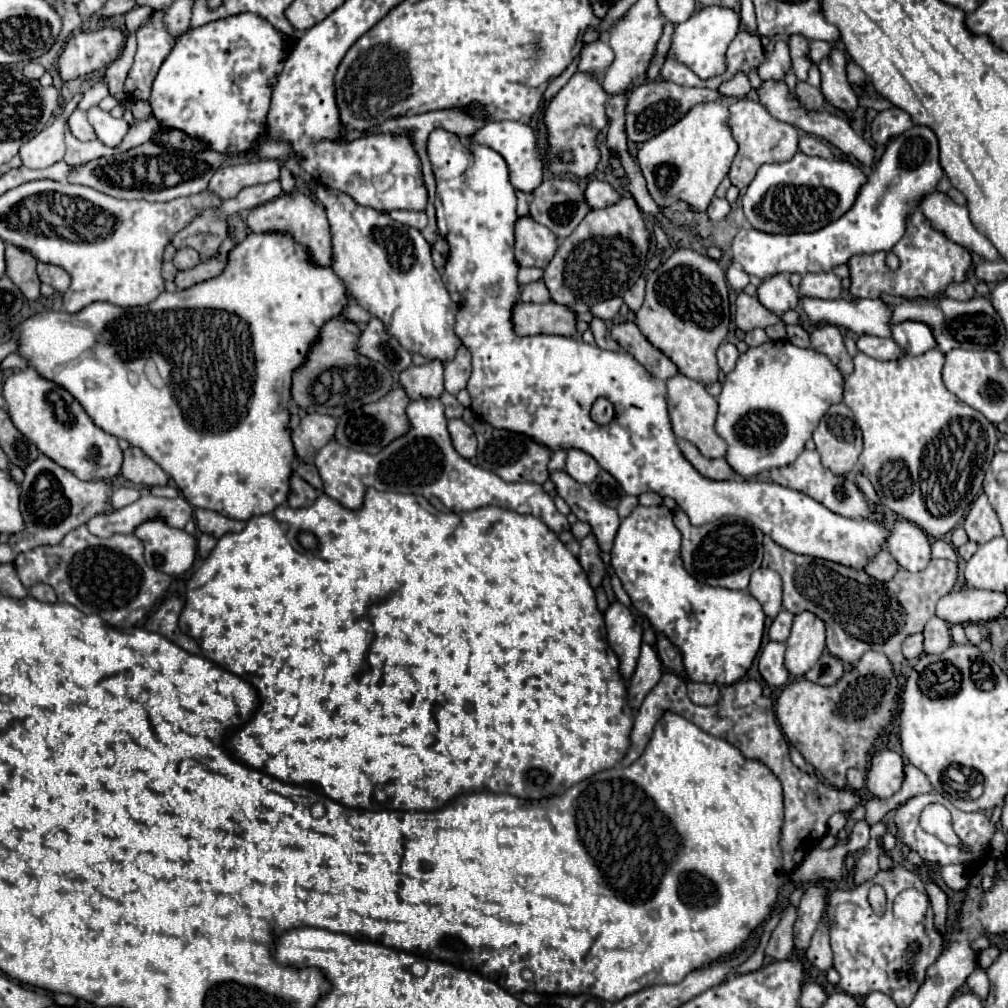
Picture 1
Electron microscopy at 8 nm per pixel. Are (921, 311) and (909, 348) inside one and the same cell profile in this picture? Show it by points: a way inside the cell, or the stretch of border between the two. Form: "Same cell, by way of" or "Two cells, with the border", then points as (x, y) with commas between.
Two cells, with the border (891, 325), (907, 321), (922, 322), (922, 324), (926, 324), (926, 326), (929, 326), (930, 330), (933, 332), (934, 340), (936, 341), (936, 347)

